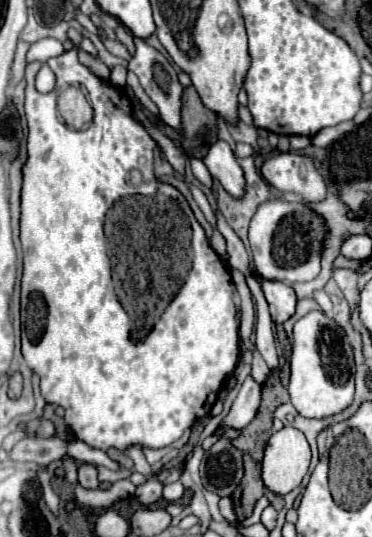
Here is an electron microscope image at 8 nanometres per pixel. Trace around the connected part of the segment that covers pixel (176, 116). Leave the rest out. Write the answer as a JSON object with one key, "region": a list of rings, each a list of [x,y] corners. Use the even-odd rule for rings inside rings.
{"region":[[[134,36],[134,46],[136,52],[128,68],[138,76],[146,94],[160,108],[160,118],[164,124],[180,130],[180,98],[184,88],[180,86],[172,64],[142,38]]]}

